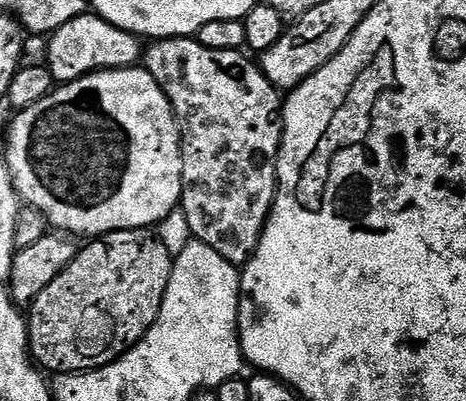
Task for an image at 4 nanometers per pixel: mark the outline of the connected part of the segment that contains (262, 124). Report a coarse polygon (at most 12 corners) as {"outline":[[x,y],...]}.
{"outline":[[145,49],[182,130],[180,216],[241,266],[278,189],[283,93],[242,50]]}

